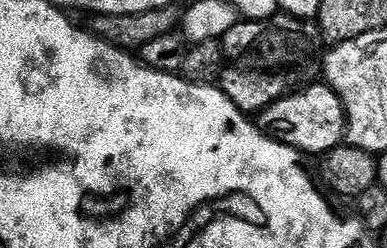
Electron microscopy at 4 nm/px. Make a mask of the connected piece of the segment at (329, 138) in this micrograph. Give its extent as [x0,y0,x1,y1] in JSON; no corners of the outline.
[257,82,347,158]

